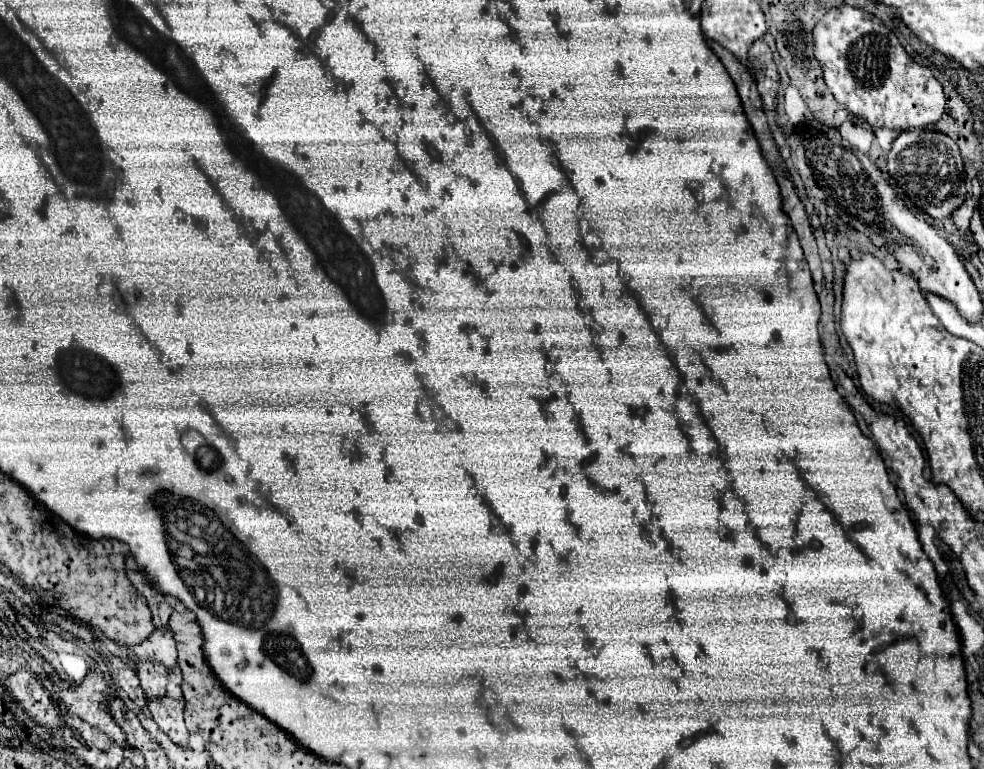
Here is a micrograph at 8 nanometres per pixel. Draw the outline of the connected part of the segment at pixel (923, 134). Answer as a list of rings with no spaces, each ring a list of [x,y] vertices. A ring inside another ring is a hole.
[[[904,130],[894,138],[886,162],[888,174],[896,182],[896,186],[900,186],[904,194],[934,220],[952,218],[952,214],[964,204],[964,162],[956,142],[950,136],[934,130]],[[928,152],[932,152],[932,158],[928,158]]]

